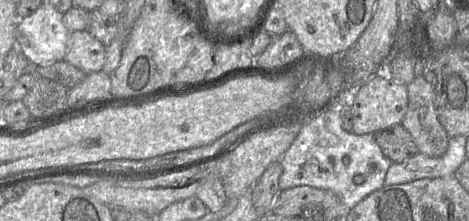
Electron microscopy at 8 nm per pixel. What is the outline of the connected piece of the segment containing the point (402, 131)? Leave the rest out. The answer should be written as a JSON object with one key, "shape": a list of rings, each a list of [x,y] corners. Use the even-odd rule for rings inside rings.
{"shape":[[[401,123],[378,131],[374,136],[383,154],[392,162],[403,162],[419,152],[414,138]]]}

